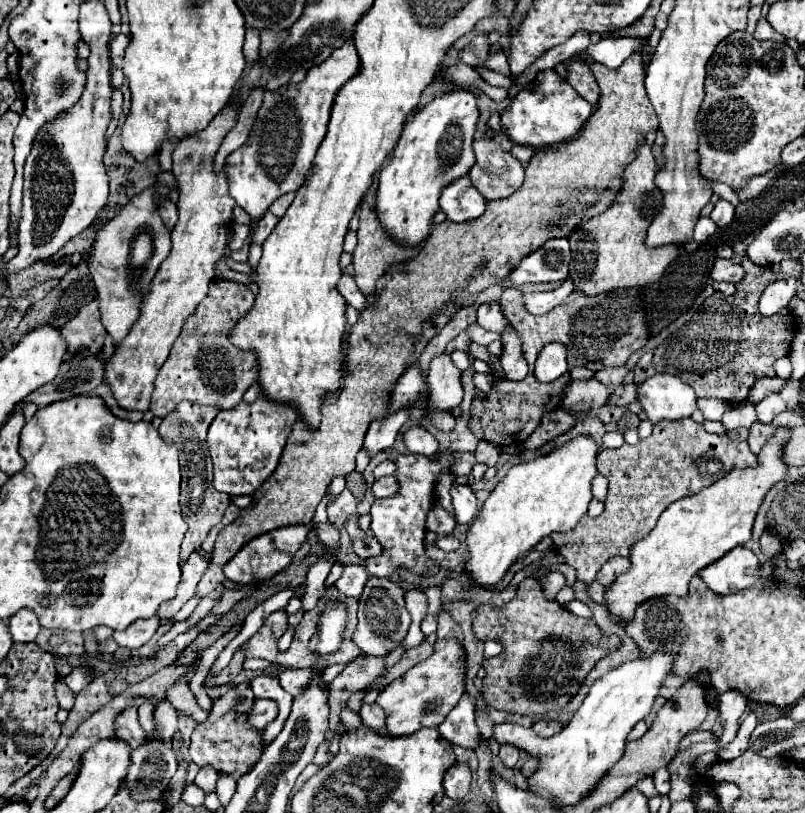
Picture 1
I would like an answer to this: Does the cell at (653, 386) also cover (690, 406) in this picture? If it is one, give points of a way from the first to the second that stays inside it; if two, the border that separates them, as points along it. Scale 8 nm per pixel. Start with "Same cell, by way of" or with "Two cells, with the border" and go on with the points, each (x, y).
Same cell, by way of (672, 396)

